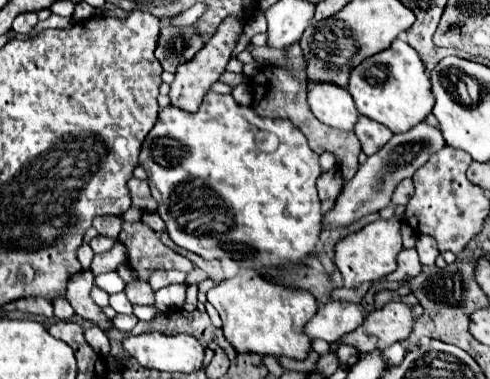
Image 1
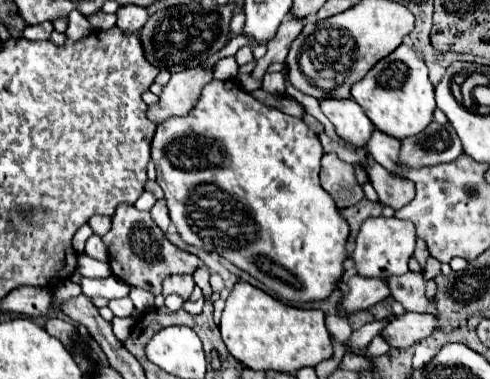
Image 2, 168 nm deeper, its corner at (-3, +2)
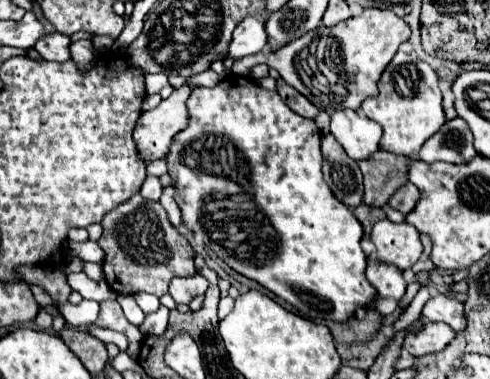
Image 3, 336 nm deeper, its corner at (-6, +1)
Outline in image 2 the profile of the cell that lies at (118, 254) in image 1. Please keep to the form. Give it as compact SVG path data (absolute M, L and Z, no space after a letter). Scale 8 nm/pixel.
M88 255L78 257L78 273L84 277L108 277L112 275L110 263L108 261L98 261Z

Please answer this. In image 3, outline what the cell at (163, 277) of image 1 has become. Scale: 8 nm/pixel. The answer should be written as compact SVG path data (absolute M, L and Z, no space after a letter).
M195 274L191 278L173 278L169 284L169 294L177 304L189 304L195 296L205 294L209 282L201 276Z

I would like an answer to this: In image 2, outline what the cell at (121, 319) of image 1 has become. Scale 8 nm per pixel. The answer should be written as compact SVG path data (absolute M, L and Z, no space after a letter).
M114 317L112 319L112 327L114 327L114 333L120 341L124 341L130 331L132 331L132 325L134 325L134 319L132 317Z

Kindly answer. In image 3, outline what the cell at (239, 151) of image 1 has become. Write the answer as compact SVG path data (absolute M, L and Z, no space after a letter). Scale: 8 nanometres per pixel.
M227 76L219 86L215 88L195 88L187 100L187 112L189 112L189 124L183 132L179 132L173 138L171 144L171 154L167 156L169 164L169 174L173 178L173 186L177 190L177 196L181 198L179 208L183 214L183 222L187 228L191 228L195 234L201 236L205 246L209 246L229 268L235 272L259 282L263 288L273 292L275 296L283 298L289 302L293 308L299 310L301 316L309 320L331 320L331 322L347 322L357 308L365 308L371 300L375 300L375 288L367 282L365 278L365 266L367 266L367 256L361 250L361 236L363 236L363 226L361 222L349 212L343 202L339 202L331 188L325 184L322 174L323 157L319 148L319 128L315 126L313 120L307 120L299 114L295 114L277 92L269 92L261 88L255 80L245 78L245 76Z

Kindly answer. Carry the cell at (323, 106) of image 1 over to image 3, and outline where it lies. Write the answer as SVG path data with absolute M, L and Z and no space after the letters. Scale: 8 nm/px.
M339 110L331 114L331 134L339 140L349 158L365 160L379 150L381 126L363 118L361 112Z

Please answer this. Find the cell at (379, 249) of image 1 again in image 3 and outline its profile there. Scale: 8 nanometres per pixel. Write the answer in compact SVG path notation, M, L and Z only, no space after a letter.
M387 218L379 220L373 226L371 240L377 246L375 258L379 262L395 264L399 270L411 268L423 254L419 232L415 230L415 226L409 226L407 222L395 224Z

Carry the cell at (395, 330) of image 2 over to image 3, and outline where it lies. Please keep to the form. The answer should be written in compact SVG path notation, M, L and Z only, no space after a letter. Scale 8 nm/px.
M427 322L427 324L423 324L423 330L419 330L419 334L411 334L411 338L407 338L407 342L403 342L403 348L411 356L419 358L425 354L441 352L455 336L457 336L457 332L451 330L451 326Z

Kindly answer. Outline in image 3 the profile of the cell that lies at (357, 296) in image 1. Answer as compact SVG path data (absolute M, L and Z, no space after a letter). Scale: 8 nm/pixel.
M439 294L437 298L431 298L425 308L423 308L423 318L429 322L445 322L449 324L455 332L461 332L467 328L465 312L463 312L463 302Z

